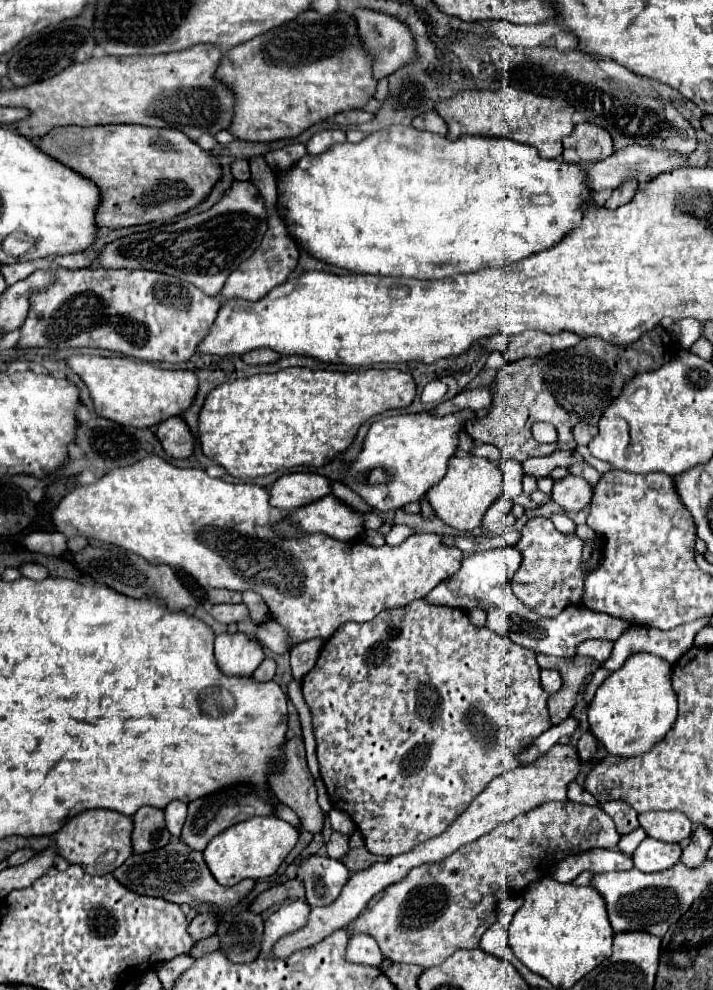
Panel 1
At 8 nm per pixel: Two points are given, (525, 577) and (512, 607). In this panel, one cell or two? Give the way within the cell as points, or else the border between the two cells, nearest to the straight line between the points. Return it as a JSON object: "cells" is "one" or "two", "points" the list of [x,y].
{"cells":"two","points":[[515,545],[522,553],[522,561],[521,566],[516,570],[512,578],[512,590],[530,610],[541,614],[543,617],[551,617]]}

